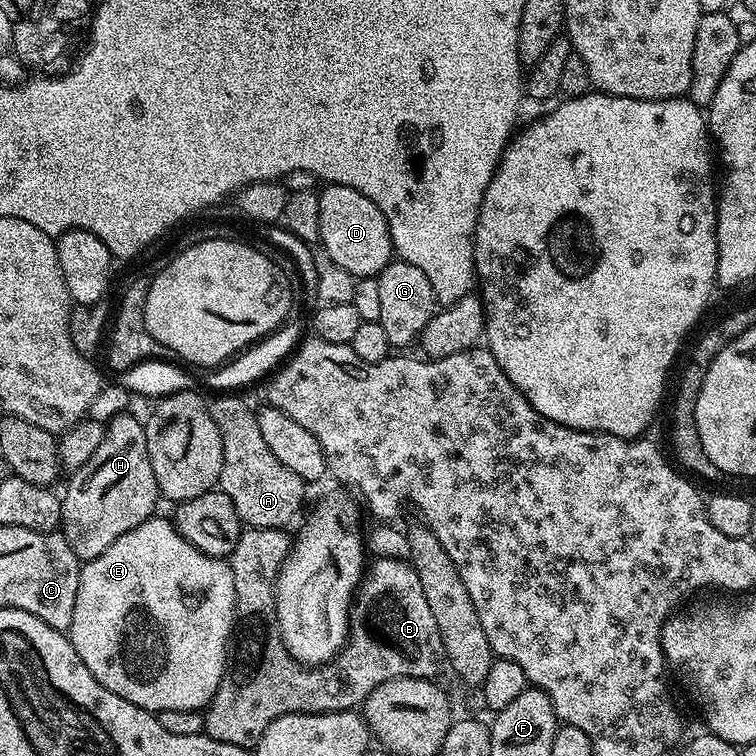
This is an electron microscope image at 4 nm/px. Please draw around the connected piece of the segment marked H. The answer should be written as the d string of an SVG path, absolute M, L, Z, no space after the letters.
M125 414L107 421L102 443L80 468L71 473L68 489L62 492L60 528L74 554L82 562L98 558L106 546L118 542L126 530L134 530L157 511L160 488L150 466L146 434L141 417Z

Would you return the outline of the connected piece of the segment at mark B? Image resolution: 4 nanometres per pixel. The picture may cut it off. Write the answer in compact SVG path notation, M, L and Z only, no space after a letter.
M245 527L238 538L238 546L234 546L230 557L232 573L234 574L234 598L236 599L236 623L234 625L234 655L230 660L230 667L225 671L222 682L214 694L214 698L208 703L204 712L204 731L203 735L214 738L218 742L233 744L239 748L251 749L262 738L266 726L286 714L295 712L309 712L318 714L319 712L351 712L359 709L363 705L364 699L371 694L382 682L390 682L394 678L422 678L423 680L435 677L436 671L442 668L442 657L444 656L444 647L442 638L438 634L438 622L434 622L434 613L430 611L430 605L426 603L426 594L422 594L422 582L418 582L418 574L411 566L407 559L401 558L395 560L389 556L382 556L367 565L366 575L360 582L359 588L356 589L355 597L352 601L352 611L348 617L348 638L343 648L337 652L332 660L327 660L324 664L315 666L305 666L299 664L295 658L286 650L286 646L280 637L280 627L276 617L276 576L280 573L280 567L284 565L284 560L288 556L290 547L290 536L283 528L249 528Z

